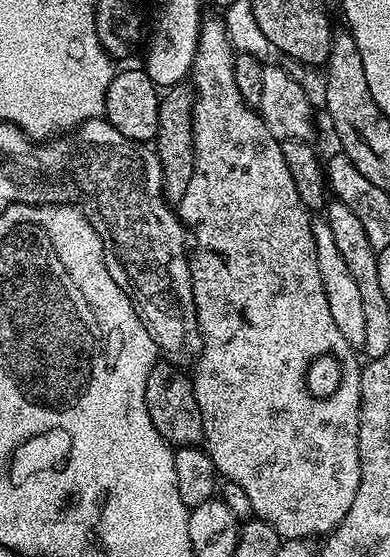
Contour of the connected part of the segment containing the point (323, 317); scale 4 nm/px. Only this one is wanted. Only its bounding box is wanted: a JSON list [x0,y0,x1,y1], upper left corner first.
[178,16,361,541]

